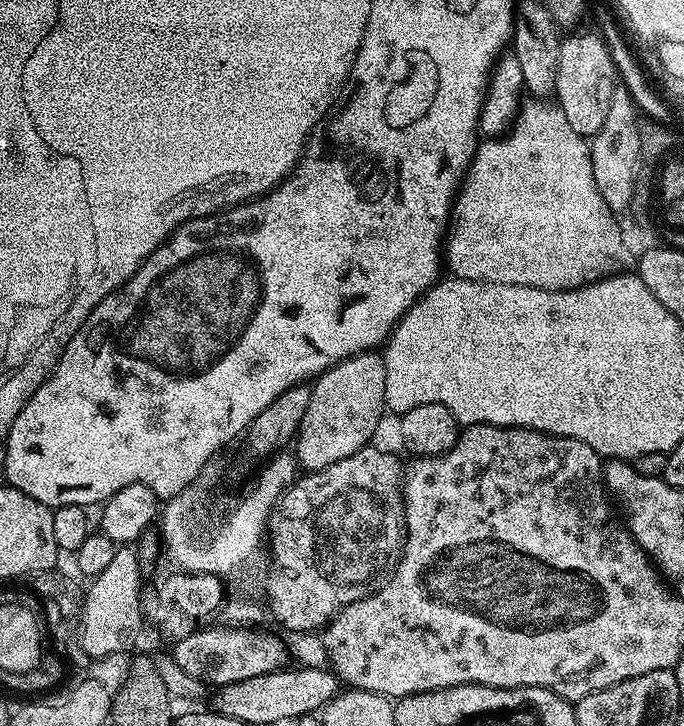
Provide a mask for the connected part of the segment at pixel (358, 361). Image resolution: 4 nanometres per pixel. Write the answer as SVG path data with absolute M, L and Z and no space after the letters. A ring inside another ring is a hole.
M379 351L360 352L345 360L339 360L332 368L327 368L315 377L311 385L310 406L306 406L306 414L300 423L300 429L294 437L294 459L305 473L317 472L326 466L334 466L334 462L342 462L342 458L350 458L358 450L369 447L373 443L372 435L380 428L380 419L386 416L384 395L386 394L386 366L383 355Z

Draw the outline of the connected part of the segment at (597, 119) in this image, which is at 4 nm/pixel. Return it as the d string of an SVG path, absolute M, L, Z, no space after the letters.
M578 32L571 33L572 36L567 35L561 41L554 96L573 131L577 131L579 136L591 138L596 136L606 122L611 95L616 89L618 77L604 40L594 32L576 33Z

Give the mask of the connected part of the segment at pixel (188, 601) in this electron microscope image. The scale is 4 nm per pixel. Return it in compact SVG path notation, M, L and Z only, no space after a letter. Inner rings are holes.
M173 571L161 582L160 588L143 589L140 605L143 608L143 619L153 624L168 642L175 642L194 634L196 629L207 625L212 615L225 603L225 581L214 574L205 572Z

